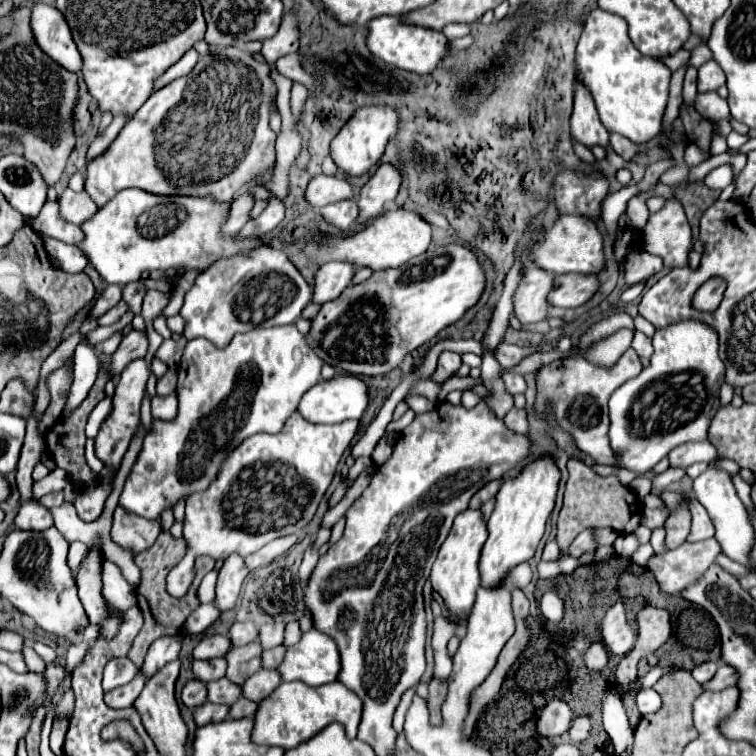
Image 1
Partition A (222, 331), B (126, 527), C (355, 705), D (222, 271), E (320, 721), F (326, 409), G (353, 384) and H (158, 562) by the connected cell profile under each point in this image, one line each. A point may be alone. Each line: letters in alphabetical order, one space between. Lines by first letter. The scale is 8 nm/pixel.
A D
B
C E
F G
H

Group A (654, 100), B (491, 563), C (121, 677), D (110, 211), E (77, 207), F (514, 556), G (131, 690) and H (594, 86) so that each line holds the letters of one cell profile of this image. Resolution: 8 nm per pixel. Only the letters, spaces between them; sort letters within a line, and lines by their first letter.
A H
B F
C
D
E
G

